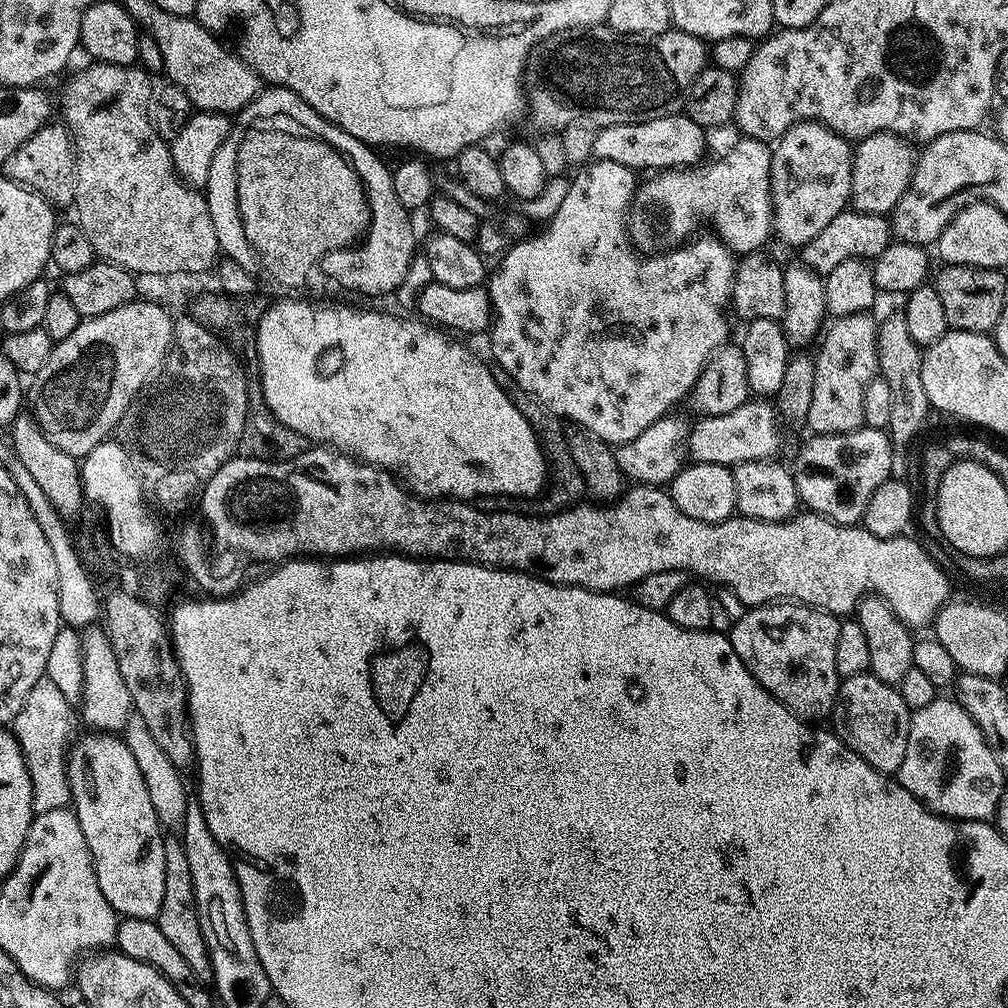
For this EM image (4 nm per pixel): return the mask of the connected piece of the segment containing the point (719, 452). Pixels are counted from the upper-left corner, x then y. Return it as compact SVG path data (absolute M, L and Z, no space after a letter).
M764 398L749 399L748 403L738 406L738 410L730 410L730 414L706 416L696 423L686 441L686 452L698 464L735 466L742 462L771 460L780 448L781 421L775 407Z

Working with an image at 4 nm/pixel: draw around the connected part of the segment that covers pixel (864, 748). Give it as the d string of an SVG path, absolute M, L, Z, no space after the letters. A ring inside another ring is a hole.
M855 676L843 681L836 690L836 704L832 707L830 717L831 727L843 744L854 750L858 758L874 766L874 770L885 774L899 773L906 758L911 721L912 712L906 702L902 702L899 691L877 676Z

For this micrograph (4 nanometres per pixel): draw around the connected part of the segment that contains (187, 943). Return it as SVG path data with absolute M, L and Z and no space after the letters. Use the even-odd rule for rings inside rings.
M176 838L164 841L166 854L166 882L162 889L162 910L158 910L154 923L158 930L162 930L164 937L174 945L174 950L186 958L186 966L192 971L193 977L201 984L212 984L212 963L208 953L208 940L202 934L202 926L196 909L194 898L194 880L190 878L190 865L186 859L186 850L183 843Z

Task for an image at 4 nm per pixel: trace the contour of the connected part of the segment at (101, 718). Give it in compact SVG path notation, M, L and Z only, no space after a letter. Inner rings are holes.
M98 624L87 626L81 631L83 654L83 694L81 696L80 714L82 714L93 731L118 734L133 713L134 705L130 698L130 690L122 679L117 658L109 642L108 634Z

